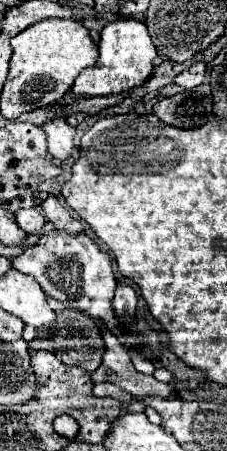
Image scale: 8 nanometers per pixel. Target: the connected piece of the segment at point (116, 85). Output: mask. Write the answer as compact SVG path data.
M135 18L111 20L101 30L99 60L95 62L95 66L83 70L75 78L71 92L79 96L109 96L109 94L121 94L133 90L153 74L155 56L157 50L143 20L135 20Z

